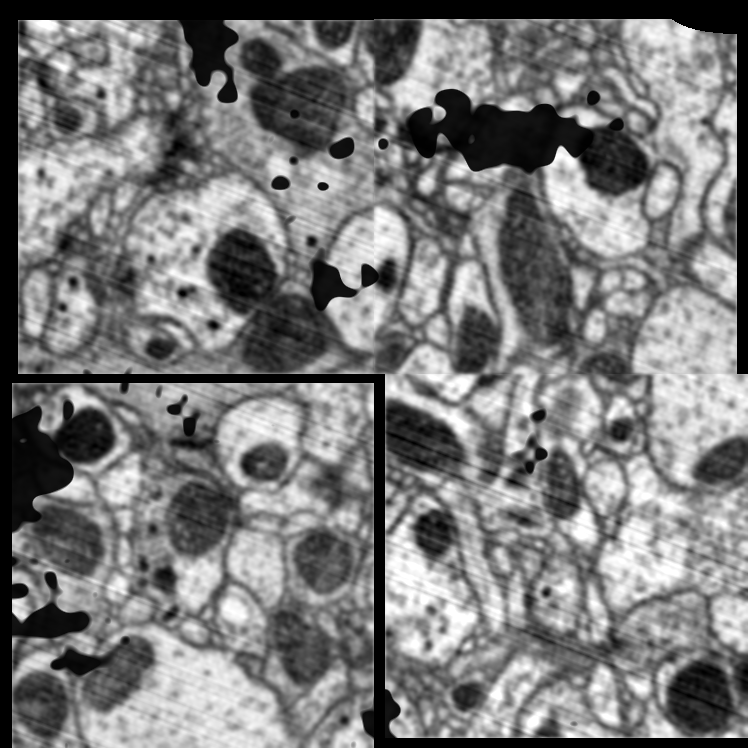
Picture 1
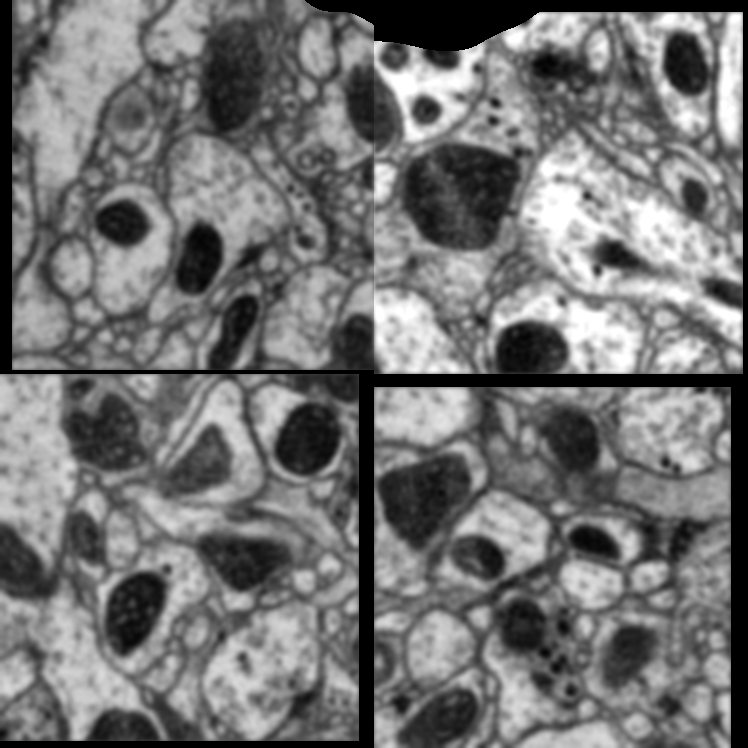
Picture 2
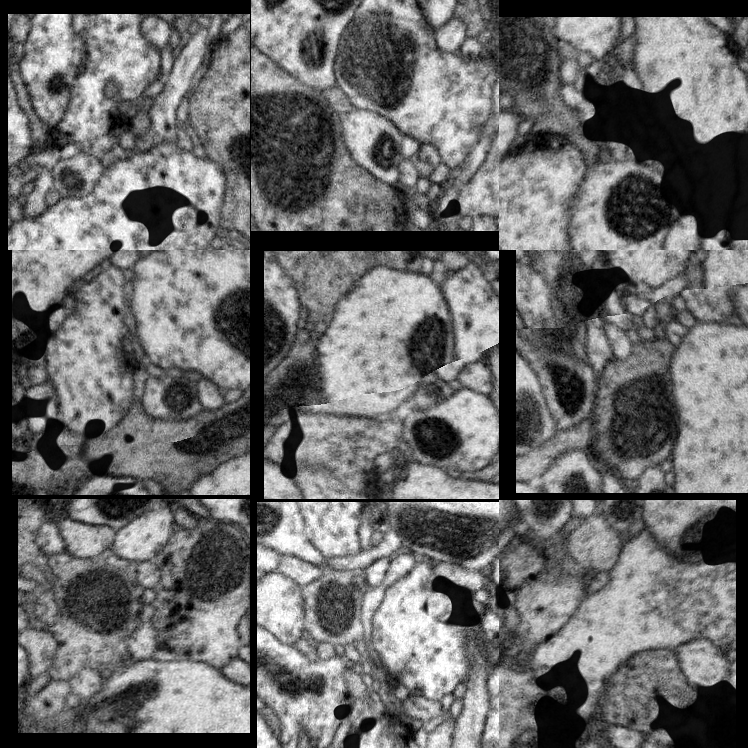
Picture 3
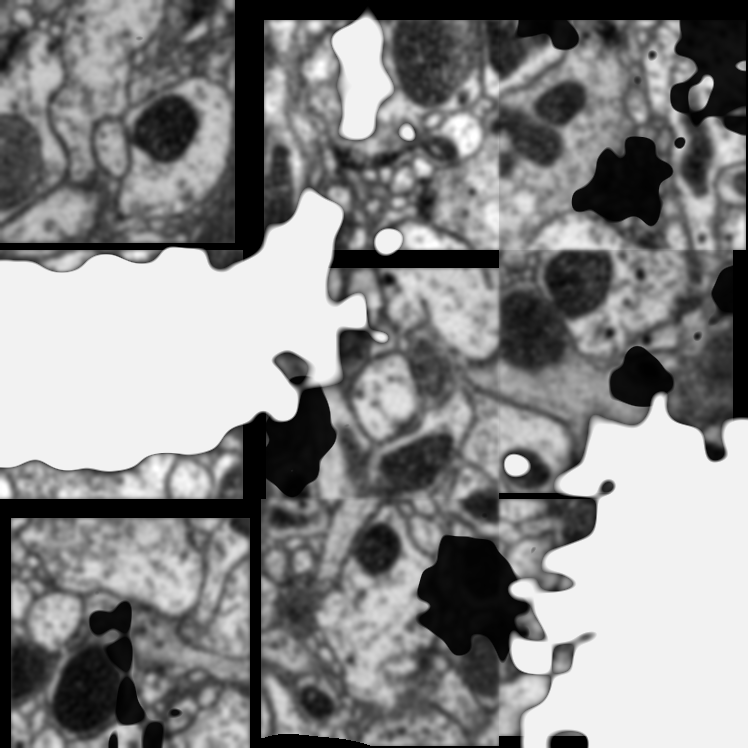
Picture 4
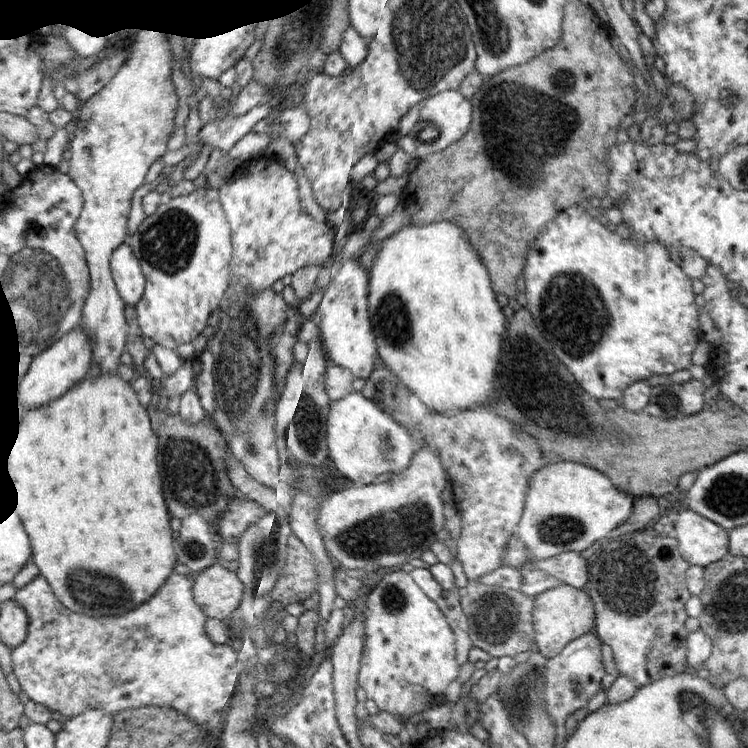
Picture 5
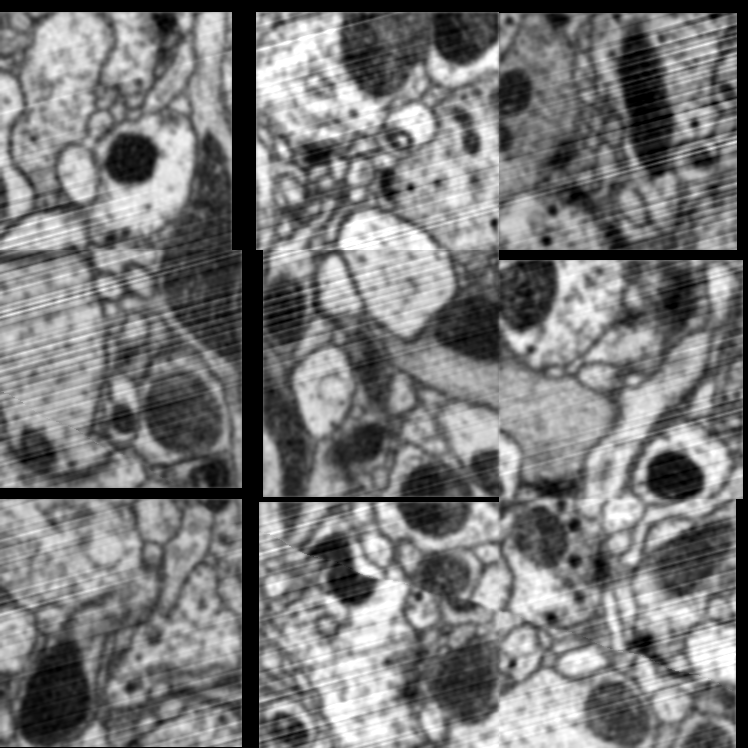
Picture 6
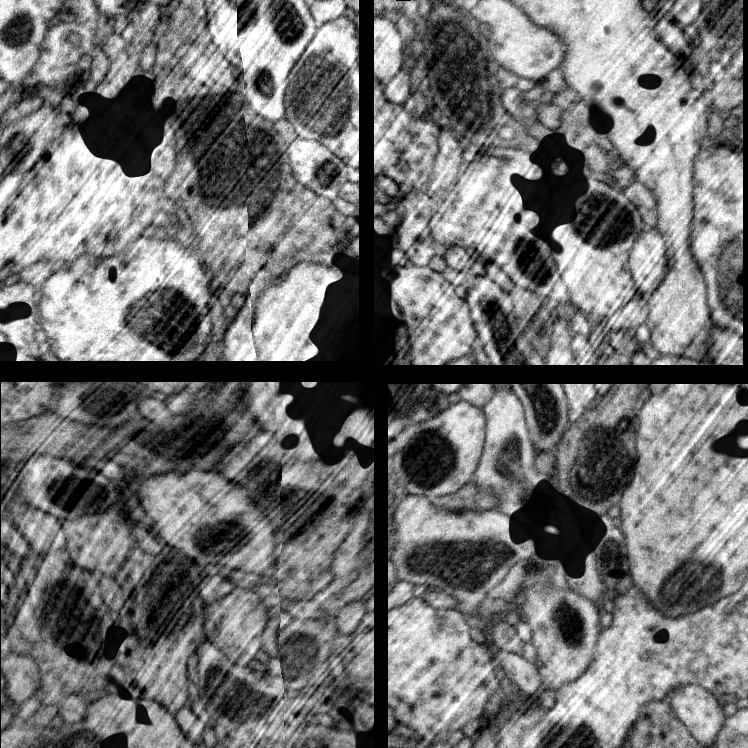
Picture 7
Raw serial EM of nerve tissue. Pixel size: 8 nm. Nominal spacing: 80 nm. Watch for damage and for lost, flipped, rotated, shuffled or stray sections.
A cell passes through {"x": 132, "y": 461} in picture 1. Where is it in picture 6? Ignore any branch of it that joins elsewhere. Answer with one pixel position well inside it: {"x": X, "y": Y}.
{"x": 625, "y": 509}

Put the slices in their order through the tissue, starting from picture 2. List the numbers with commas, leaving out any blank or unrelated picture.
2, 7, 3, 5, 1, 4, 6

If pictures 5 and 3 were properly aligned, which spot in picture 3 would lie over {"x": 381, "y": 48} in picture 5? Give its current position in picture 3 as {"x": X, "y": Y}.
{"x": 432, "y": 66}

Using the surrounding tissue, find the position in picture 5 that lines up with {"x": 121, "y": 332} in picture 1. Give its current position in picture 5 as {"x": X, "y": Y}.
{"x": 703, "y": 387}

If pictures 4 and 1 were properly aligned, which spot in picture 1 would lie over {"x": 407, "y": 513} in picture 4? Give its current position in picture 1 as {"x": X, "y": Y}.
{"x": 403, "y": 496}

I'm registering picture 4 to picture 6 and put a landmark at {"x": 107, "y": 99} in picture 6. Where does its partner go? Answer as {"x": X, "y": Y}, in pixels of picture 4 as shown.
{"x": 150, "y": 69}

